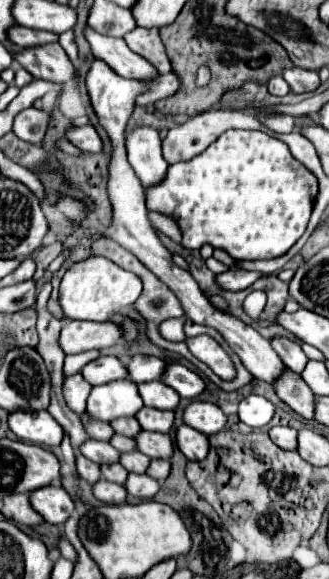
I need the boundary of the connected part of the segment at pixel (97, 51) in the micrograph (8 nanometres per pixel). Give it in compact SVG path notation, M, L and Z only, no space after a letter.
M89 25L85 27L85 39L91 47L93 57L105 61L120 76L128 79L149 79L157 75L155 67L137 53L133 53L127 47L125 39L101 35L93 31Z

